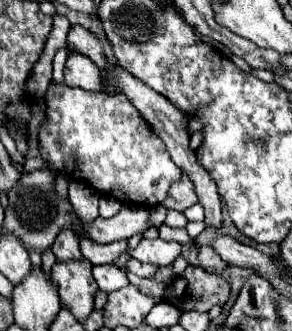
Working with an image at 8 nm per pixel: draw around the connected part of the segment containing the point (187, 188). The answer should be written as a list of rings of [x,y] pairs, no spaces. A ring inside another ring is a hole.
[[[182,171],[182,177],[170,185],[168,189],[168,195],[164,199],[164,207],[166,209],[176,209],[176,211],[184,211],[188,207],[192,207],[196,203],[196,191],[194,191],[194,185],[192,181],[186,177],[186,173]]]

